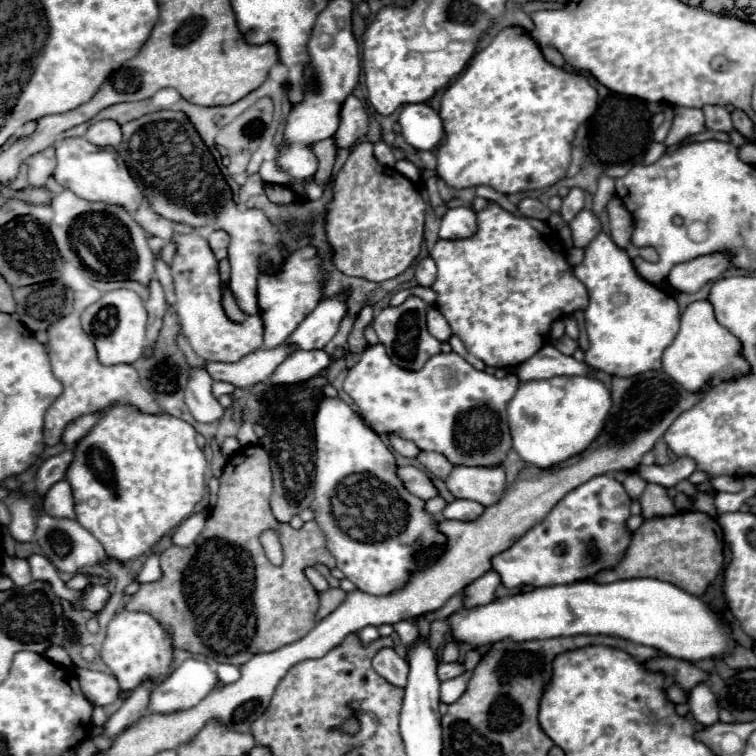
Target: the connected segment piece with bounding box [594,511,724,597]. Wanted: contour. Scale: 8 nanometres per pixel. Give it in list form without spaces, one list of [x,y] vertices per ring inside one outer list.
[[[684,511],[668,517],[646,519],[640,529],[634,531],[632,543],[624,555],[624,559],[612,571],[600,571],[594,581],[612,583],[620,579],[634,577],[654,577],[660,581],[668,581],[690,595],[700,597],[710,581],[722,567],[722,527],[718,521],[700,511]]]

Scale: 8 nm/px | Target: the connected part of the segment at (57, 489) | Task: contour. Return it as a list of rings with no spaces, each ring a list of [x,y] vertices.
[[[60,481],[52,485],[44,499],[44,513],[46,515],[56,515],[60,519],[74,519],[74,499],[72,499],[72,489],[66,481]]]

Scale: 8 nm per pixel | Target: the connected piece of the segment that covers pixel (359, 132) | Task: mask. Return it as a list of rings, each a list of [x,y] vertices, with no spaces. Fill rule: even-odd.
[[[350,95],[340,111],[340,127],[336,131],[336,145],[342,147],[350,147],[356,139],[364,137],[368,131],[368,113],[364,111],[364,105],[360,99],[356,99],[354,95]]]

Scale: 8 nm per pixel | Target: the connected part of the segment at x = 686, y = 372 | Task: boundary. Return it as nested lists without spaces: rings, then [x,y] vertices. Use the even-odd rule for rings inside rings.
[[[694,301],[686,307],[680,319],[680,331],[670,347],[662,355],[662,369],[686,391],[696,393],[706,385],[720,381],[734,381],[750,373],[748,361],[742,357],[742,343],[726,327],[722,327],[714,317],[714,307],[710,301]]]

